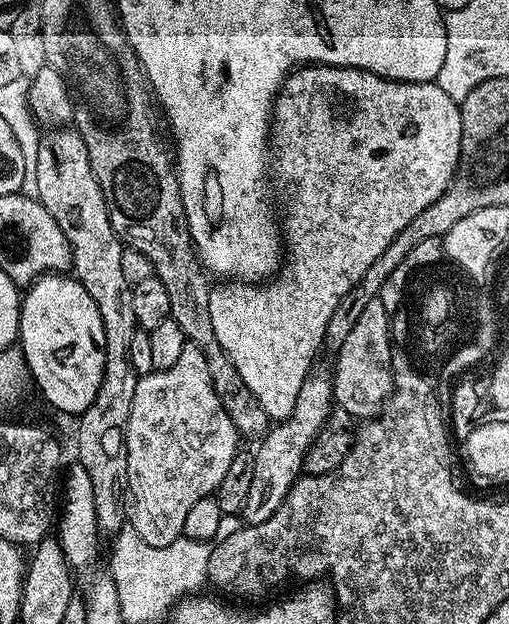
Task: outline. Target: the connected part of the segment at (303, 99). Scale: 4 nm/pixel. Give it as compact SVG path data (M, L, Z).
M303 65L294 70L274 100L274 111L270 123L270 147L272 150L272 165L278 173L294 188L294 194L290 197L290 210L284 217L284 264L280 272L273 279L265 283L243 283L241 281L227 280L218 283L210 290L208 299L208 315L212 319L212 331L216 331L216 341L228 355L232 367L240 371L240 379L244 379L244 387L256 395L260 407L275 422L282 421L296 407L296 395L300 395L300 387L304 387L307 377L315 368L314 356L324 345L328 319L332 319L332 311L360 283L364 271L380 259L384 247L424 211L424 207L432 207L440 195L446 193L446 188L454 181L454 175L458 172L458 160L460 159L460 139L462 138L462 110L459 102L452 100L444 91L440 91L437 83L425 81L424 83L404 83L384 79L372 71L364 71L356 67L340 67L339 65Z

